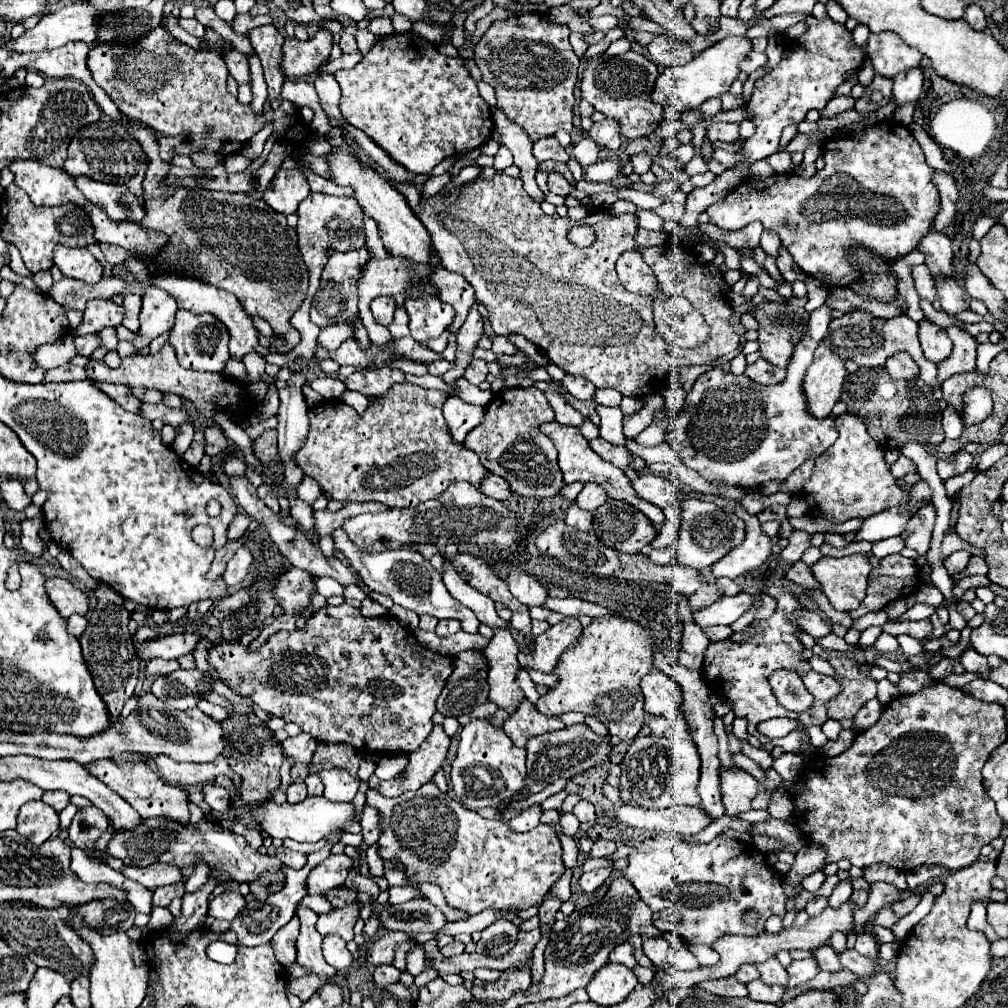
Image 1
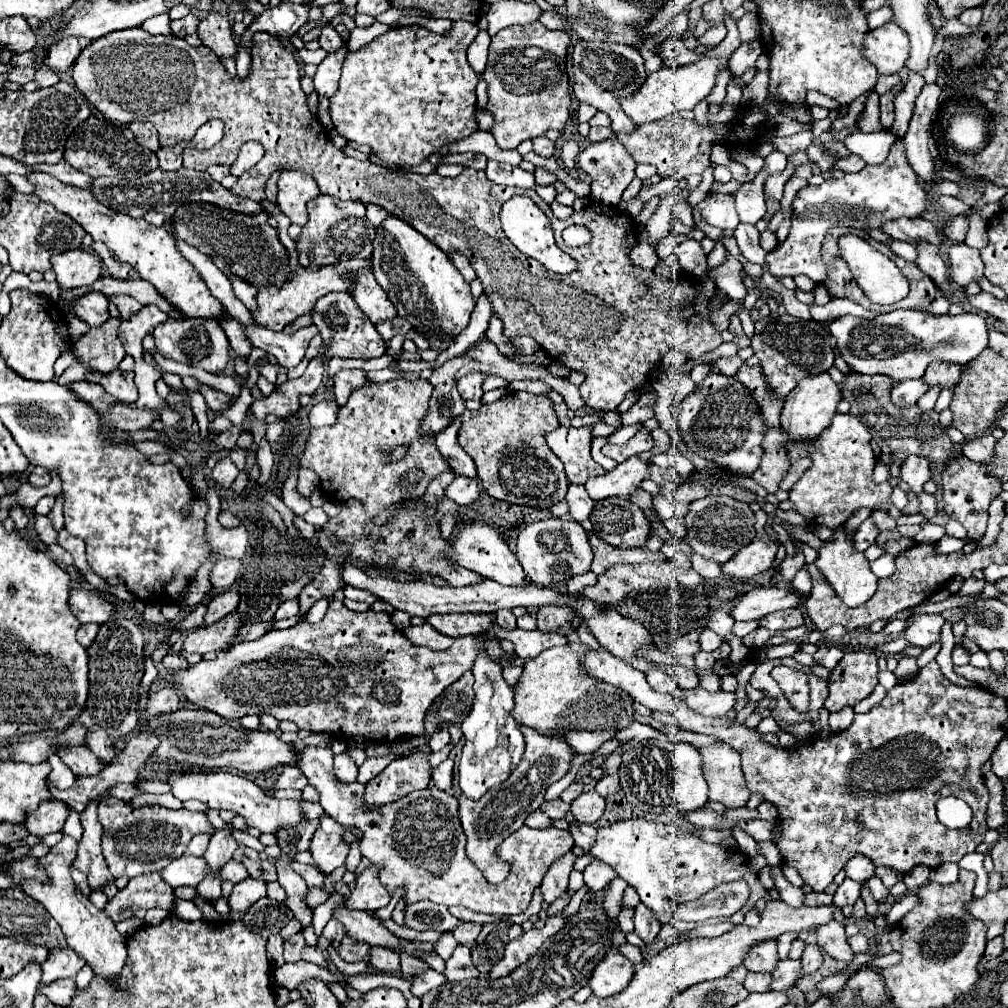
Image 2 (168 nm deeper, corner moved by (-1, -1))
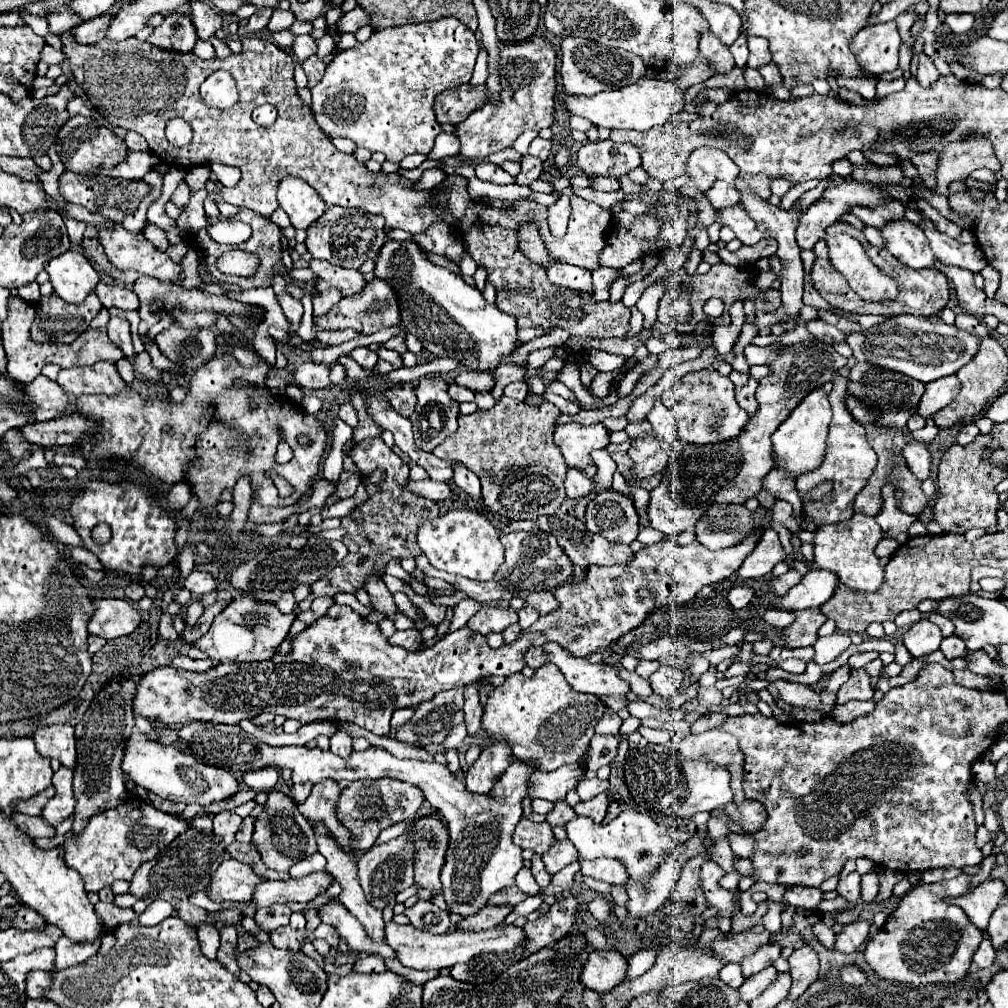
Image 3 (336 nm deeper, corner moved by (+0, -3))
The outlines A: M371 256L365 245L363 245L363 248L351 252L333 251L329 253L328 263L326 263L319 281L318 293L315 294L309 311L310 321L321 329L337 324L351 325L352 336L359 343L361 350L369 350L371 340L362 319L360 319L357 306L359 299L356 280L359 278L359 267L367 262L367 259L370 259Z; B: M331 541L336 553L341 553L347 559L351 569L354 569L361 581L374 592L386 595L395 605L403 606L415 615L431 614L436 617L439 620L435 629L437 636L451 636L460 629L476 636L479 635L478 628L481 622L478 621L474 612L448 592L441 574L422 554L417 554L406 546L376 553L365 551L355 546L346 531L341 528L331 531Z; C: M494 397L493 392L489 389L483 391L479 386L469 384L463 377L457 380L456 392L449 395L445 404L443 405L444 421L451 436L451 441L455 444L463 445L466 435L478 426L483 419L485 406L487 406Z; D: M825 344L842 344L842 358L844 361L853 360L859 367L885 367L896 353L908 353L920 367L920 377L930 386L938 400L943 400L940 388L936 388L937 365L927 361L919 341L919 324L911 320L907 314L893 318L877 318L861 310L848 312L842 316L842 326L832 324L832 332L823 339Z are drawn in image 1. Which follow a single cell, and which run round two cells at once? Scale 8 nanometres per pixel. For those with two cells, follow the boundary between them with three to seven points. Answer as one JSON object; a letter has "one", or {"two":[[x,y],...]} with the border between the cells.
{"A":"one","B":{"two":[[439,621],[443,618],[454,618],[459,622],[461,628]]},"C":{"two":[[453,394],[468,403],[484,407]]},"D":"one"}

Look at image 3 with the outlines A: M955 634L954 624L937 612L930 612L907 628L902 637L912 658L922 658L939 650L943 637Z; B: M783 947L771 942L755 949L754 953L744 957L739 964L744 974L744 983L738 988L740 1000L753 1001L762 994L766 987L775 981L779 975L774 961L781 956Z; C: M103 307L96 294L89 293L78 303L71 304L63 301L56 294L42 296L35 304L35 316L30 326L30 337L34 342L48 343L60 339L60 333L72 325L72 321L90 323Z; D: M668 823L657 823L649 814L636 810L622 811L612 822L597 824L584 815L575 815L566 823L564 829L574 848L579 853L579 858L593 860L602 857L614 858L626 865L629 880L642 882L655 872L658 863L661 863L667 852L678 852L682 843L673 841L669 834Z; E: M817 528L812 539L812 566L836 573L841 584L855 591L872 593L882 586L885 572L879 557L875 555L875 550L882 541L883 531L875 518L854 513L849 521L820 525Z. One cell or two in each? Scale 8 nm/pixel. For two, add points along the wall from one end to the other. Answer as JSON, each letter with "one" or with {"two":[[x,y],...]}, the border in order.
{"A":{"two":[[926,615],[939,628],[943,636]]},"B":{"two":[[772,966],[766,966],[759,972],[745,978]]},"C":"one","D":"one","E":"one"}

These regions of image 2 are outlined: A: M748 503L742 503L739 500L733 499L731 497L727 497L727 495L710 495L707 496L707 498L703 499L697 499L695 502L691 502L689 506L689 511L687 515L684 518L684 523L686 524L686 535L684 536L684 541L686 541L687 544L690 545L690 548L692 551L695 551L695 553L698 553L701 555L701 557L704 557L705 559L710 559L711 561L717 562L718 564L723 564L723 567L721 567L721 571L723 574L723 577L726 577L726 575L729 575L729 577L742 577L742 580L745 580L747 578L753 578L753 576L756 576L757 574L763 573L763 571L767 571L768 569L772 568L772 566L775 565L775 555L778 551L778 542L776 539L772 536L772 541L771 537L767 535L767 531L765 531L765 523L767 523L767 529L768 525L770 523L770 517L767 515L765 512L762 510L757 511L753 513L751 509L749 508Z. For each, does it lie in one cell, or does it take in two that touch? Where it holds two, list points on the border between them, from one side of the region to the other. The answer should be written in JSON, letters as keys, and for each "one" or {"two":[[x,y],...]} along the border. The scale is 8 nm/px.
{"A":{"two":[[754,513],[754,536],[723,564]]}}

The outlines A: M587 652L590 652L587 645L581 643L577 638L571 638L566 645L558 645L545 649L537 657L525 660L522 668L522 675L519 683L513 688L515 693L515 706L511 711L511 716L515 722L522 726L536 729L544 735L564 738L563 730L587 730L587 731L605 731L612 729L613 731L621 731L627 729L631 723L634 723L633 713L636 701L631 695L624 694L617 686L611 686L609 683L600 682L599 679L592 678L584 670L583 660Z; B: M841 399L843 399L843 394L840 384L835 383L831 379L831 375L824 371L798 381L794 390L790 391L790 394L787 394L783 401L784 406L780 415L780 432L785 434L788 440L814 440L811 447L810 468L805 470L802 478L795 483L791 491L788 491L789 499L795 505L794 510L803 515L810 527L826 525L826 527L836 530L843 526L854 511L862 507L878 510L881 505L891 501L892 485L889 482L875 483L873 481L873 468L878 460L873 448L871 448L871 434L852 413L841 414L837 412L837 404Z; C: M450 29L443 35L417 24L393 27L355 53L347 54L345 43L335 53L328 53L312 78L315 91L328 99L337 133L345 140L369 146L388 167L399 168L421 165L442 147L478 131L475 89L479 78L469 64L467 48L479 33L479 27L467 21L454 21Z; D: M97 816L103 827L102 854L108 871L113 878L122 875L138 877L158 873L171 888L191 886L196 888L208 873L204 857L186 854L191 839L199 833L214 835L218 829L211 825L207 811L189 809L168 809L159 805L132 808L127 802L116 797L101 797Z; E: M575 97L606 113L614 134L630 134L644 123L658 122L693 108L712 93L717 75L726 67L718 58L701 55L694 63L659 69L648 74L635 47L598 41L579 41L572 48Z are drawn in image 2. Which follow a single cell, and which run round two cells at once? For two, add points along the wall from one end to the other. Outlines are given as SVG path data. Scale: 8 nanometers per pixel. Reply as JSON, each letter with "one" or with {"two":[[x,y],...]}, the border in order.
{"A":"one","B":{"two":[[836,411],[830,422],[818,434],[815,440]]},"C":{"two":[[346,53],[340,68],[338,86],[328,100]]},"D":{"two":[[185,854],[183,853],[175,858],[157,872]]},"E":{"two":[[648,74],[636,91],[624,95],[619,100],[620,108],[640,125]]}}

